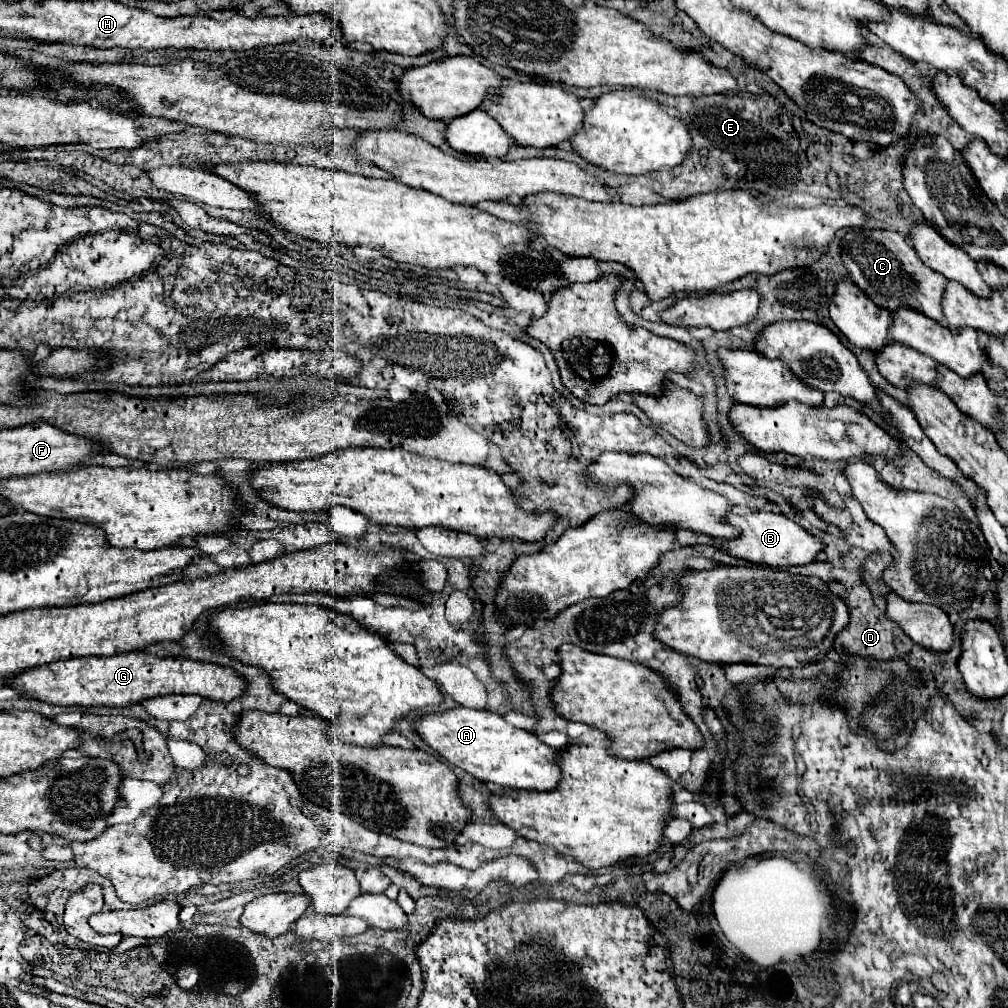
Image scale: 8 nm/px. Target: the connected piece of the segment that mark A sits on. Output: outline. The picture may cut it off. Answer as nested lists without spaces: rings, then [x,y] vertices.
[[[454,708],[430,716],[422,716],[416,724],[418,734],[426,744],[430,744],[434,750],[438,750],[450,764],[466,770],[474,778],[482,782],[500,784],[504,788],[512,790],[538,790],[538,792],[550,792],[560,784],[560,766],[556,762],[558,750],[550,748],[548,744],[540,742],[534,732],[516,728],[508,724],[500,714],[490,710],[472,710],[472,708]]]

